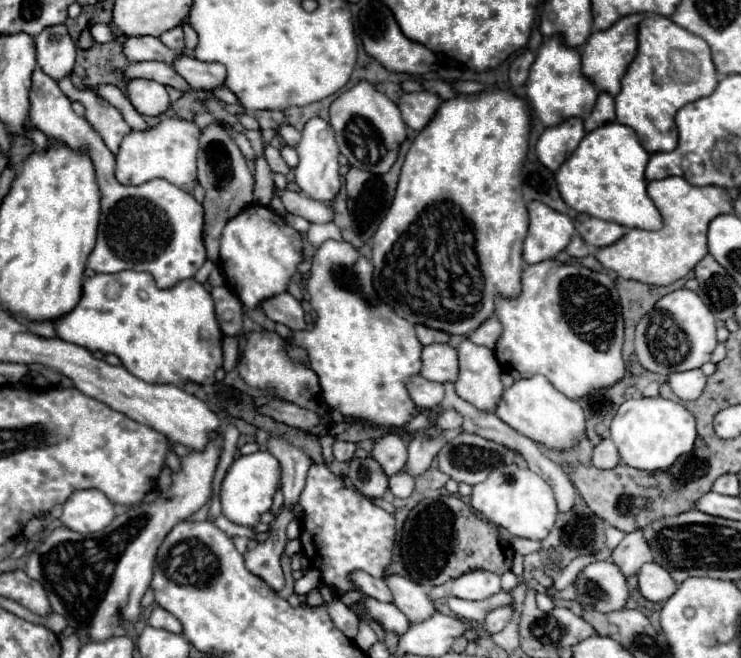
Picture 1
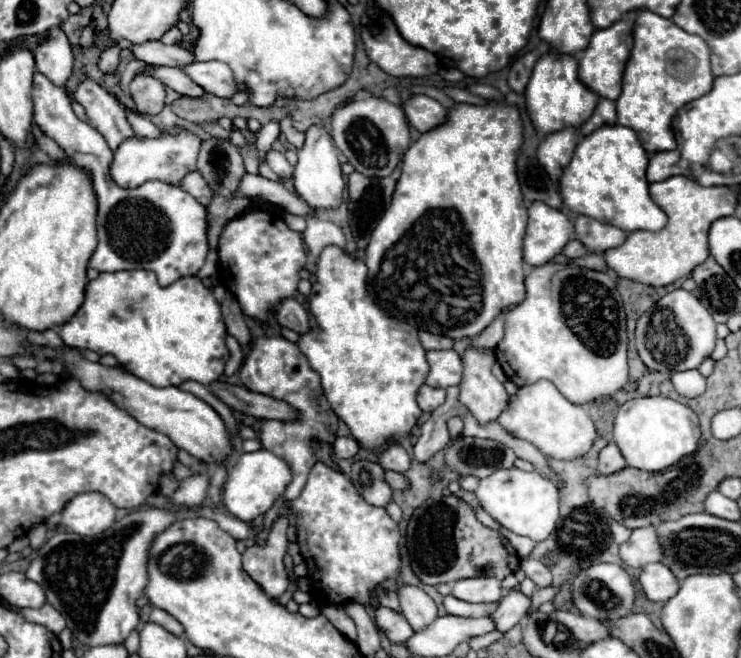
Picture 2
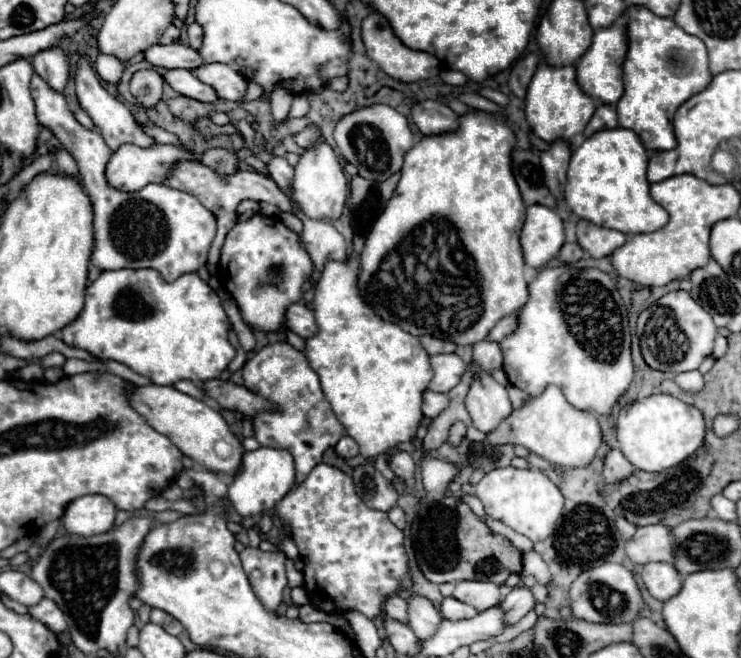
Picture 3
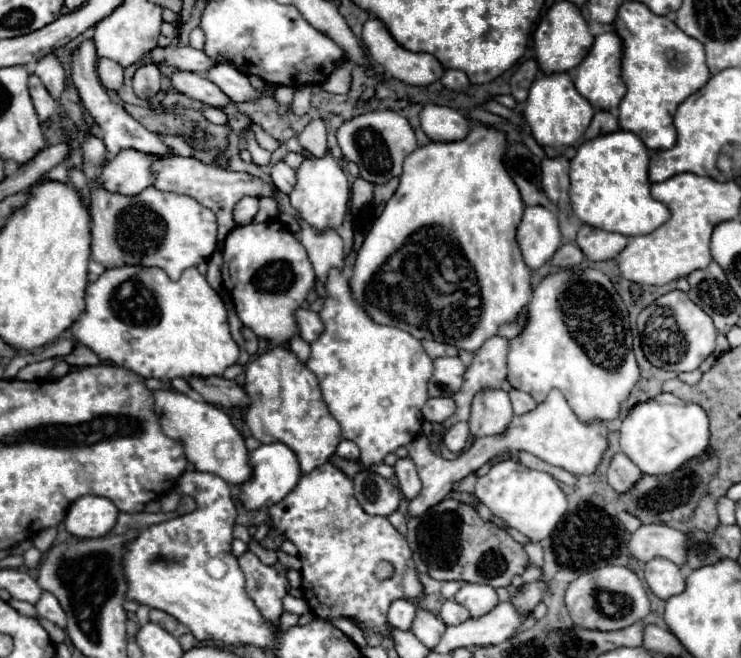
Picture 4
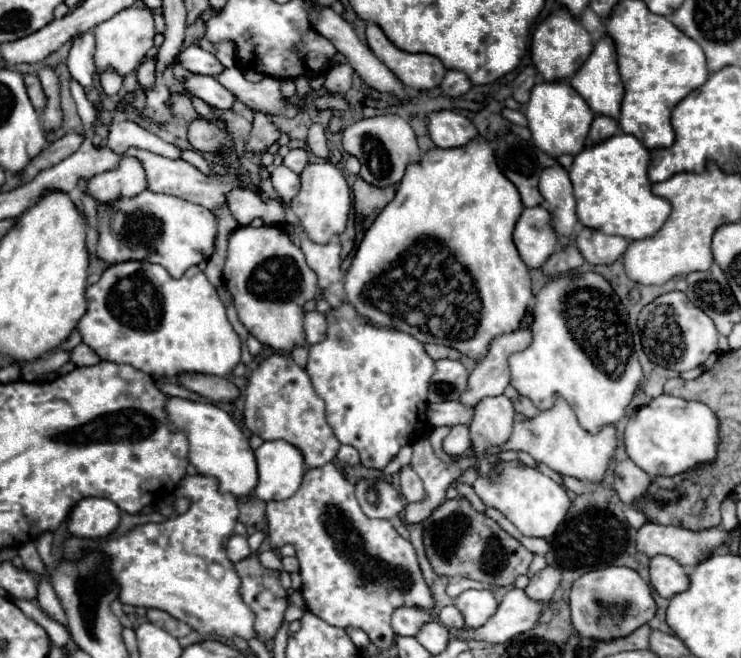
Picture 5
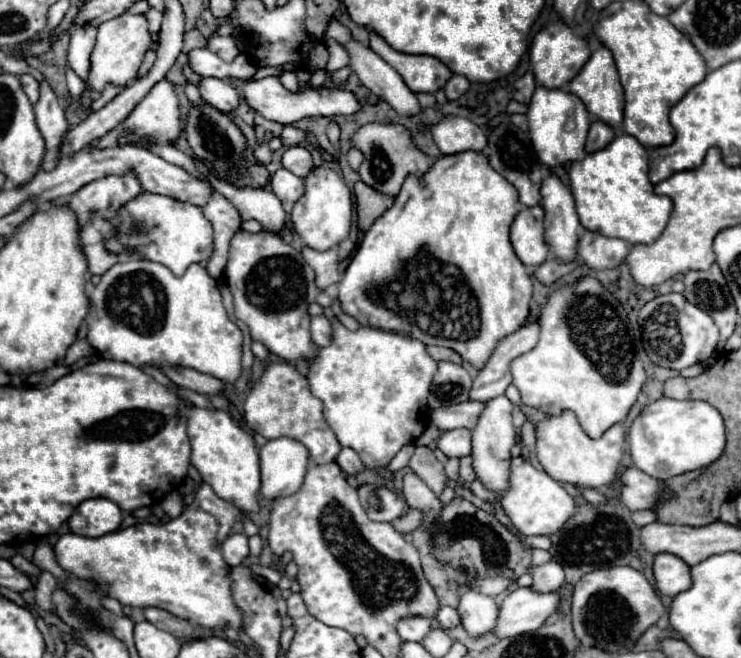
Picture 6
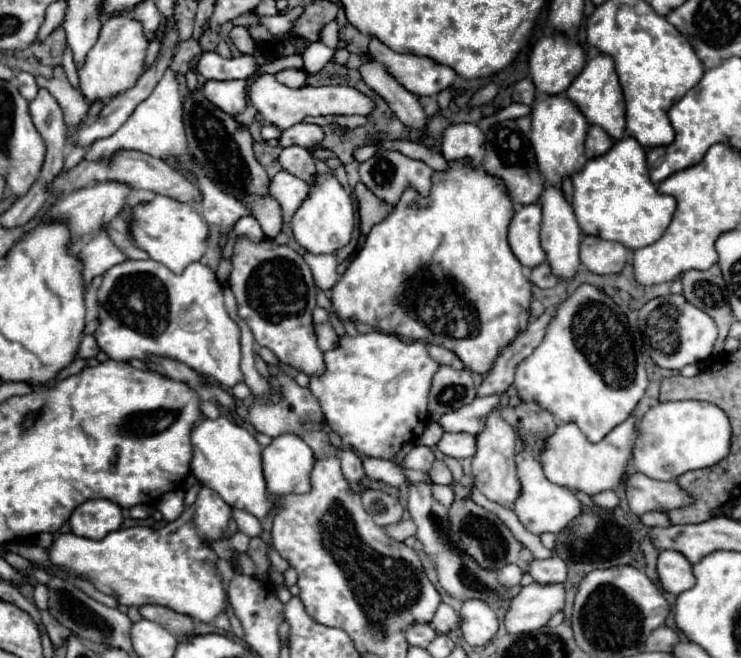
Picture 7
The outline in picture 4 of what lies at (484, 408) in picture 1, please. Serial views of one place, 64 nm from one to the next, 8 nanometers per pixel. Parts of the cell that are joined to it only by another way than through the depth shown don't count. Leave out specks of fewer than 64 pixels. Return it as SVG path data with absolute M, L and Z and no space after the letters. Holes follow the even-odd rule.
M504 390L478 392L470 412L470 434L478 440L484 436L504 434L514 418L510 398Z

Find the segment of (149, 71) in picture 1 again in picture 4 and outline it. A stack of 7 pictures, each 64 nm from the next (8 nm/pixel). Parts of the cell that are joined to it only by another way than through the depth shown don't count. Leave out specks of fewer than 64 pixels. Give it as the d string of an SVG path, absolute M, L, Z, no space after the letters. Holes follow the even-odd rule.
M176 72L170 76L170 80L178 92L182 92L194 100L200 100L206 106L224 108L230 104L230 98L226 98L226 94L222 94L222 90L218 90L218 86L214 86L214 82L210 82L202 74Z

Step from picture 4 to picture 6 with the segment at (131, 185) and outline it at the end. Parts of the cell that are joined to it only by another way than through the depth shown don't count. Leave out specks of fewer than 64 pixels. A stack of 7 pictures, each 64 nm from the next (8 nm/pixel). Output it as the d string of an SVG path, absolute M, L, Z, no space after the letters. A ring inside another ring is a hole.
M134 174L108 176L82 186L82 190L74 192L64 206L76 214L78 226L84 228L86 224L90 224L94 210L100 218L112 220L112 216L116 216L120 208L140 192L142 186Z

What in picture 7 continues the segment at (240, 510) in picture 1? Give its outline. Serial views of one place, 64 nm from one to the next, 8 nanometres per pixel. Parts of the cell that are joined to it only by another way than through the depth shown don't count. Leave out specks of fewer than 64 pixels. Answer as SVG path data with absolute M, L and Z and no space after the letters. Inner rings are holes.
M282 434L262 450L264 478L270 494L306 494L310 490L310 470L314 452L298 434Z

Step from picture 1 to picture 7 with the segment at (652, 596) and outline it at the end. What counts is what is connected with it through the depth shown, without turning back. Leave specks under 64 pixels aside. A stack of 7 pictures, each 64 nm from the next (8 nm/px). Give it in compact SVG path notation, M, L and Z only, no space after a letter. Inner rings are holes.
M662 550L658 556L658 576L662 582L662 588L672 594L682 594L684 590L690 590L694 586L694 572L692 564L684 554L678 554L676 550Z

